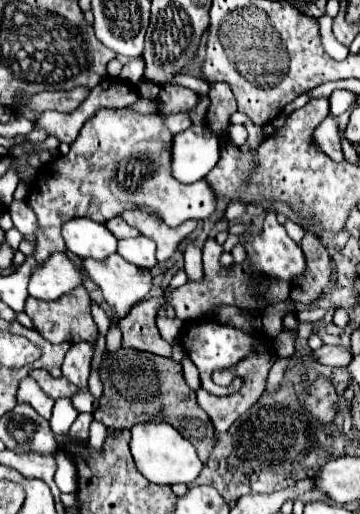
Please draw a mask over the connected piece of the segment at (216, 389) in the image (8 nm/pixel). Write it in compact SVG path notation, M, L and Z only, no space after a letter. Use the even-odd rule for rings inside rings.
M189 321L185 325L185 333L181 339L187 355L191 357L191 361L197 365L199 375L201 375L201 387L215 393L215 395L231 395L235 391L239 391L241 387L241 379L235 377L227 387L221 387L217 383L213 383L211 375L213 371L221 371L221 369L231 369L235 363L239 363L241 359L245 359L251 351L259 351L263 349L263 341L259 337L253 337L251 333L243 333L239 329L227 327L223 323L217 321Z

